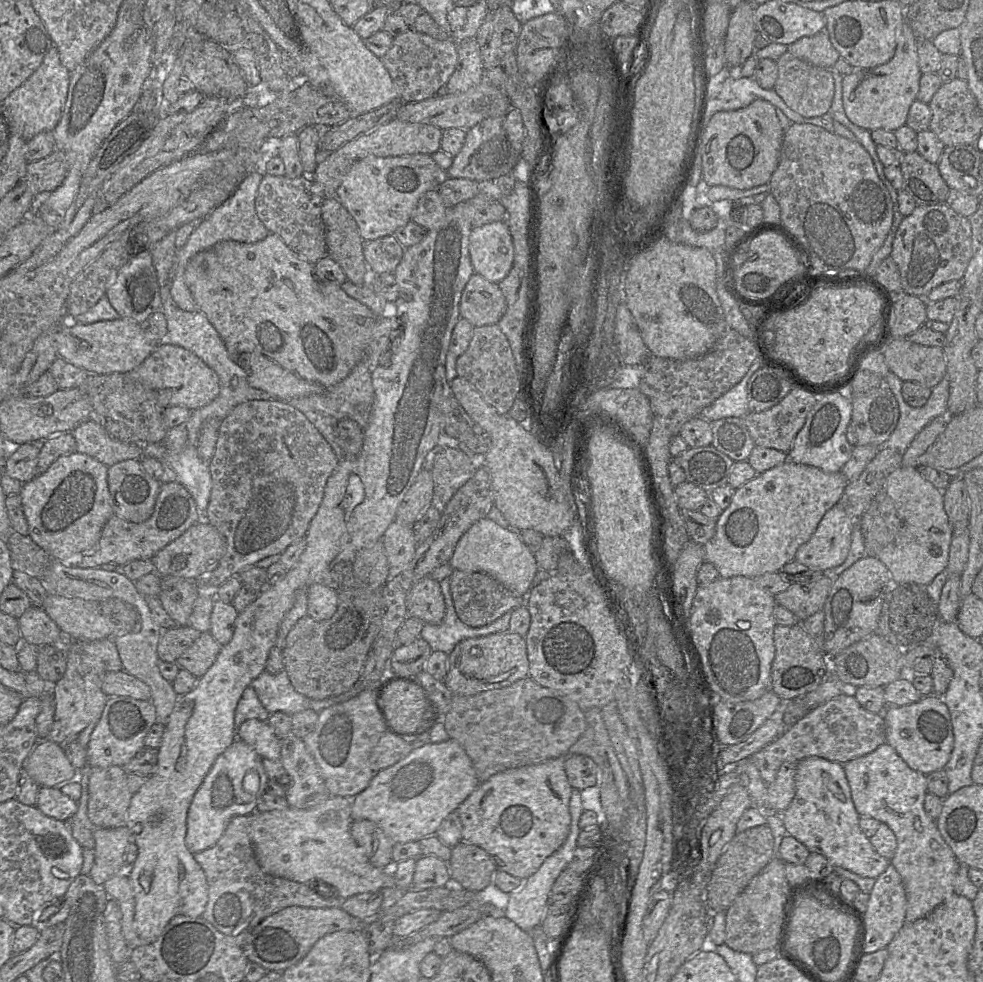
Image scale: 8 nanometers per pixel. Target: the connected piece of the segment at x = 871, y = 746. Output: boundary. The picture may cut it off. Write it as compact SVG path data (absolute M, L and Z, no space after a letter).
M847 691L808 711L782 735L750 758L757 766L763 781L769 785L775 780L784 762L799 762L808 757L821 757L844 765L871 753L884 743L886 736L883 715L865 710L852 691Z

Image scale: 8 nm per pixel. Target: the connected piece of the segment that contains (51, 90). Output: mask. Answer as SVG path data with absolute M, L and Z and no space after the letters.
M53 45L38 69L1 102L25 140L29 141L37 134L56 127L67 99L71 73L62 65L58 50Z

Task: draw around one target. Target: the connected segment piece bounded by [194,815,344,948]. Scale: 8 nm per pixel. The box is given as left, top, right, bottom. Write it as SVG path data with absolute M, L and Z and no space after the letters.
M251 815L235 816L218 842L194 854L208 883L208 902L202 917L242 948L253 929L266 917L290 906L333 908L341 899L333 892L265 873L259 866L249 835Z

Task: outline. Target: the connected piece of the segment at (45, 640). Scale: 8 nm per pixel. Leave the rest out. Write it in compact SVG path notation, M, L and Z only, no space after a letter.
M31 606L18 619L23 643L44 646L59 644L63 635L42 607Z

